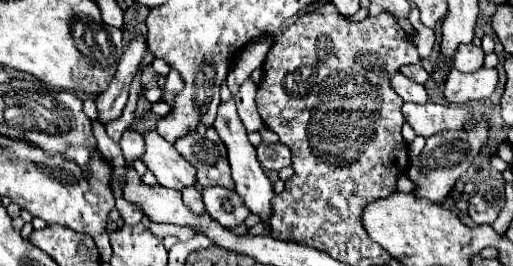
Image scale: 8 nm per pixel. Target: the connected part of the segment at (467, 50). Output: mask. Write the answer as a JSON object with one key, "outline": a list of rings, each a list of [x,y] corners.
{"outline":[[[463,43],[455,51],[453,67],[463,73],[471,73],[471,71],[477,71],[479,67],[483,67],[483,57],[485,57],[485,53],[481,47],[477,47],[473,43]]]}

